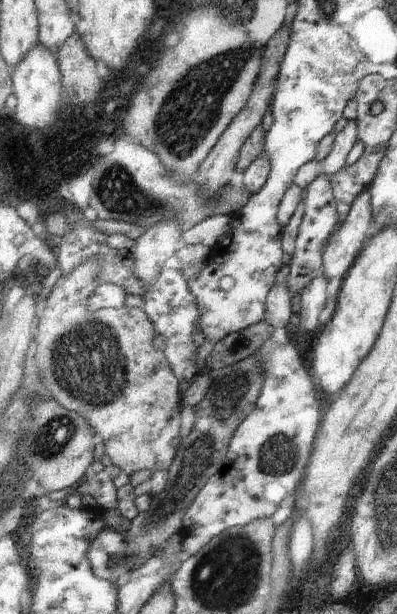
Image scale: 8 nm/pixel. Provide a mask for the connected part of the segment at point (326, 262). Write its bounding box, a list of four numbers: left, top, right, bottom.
[321,188,378,280]

